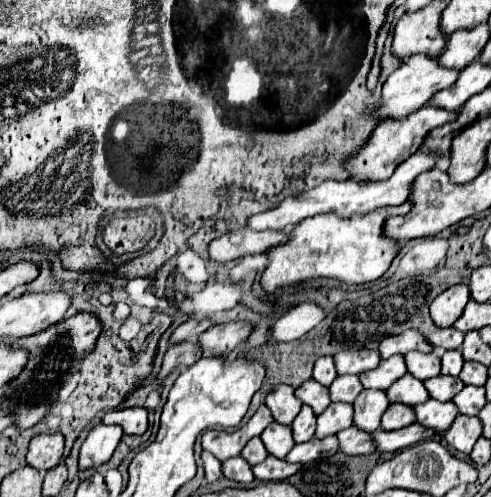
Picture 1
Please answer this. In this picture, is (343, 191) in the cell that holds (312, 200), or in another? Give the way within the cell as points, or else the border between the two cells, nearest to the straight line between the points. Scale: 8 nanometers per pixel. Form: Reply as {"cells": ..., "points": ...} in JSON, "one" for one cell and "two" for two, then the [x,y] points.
{"cells":"one","points":[[317,205]]}

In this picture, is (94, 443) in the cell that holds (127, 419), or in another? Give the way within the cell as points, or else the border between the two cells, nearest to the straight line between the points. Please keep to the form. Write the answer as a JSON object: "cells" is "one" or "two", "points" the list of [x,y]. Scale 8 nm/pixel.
{"cells":"two","points":[[101,424],[120,426],[120,429],[123,429],[124,435]]}

